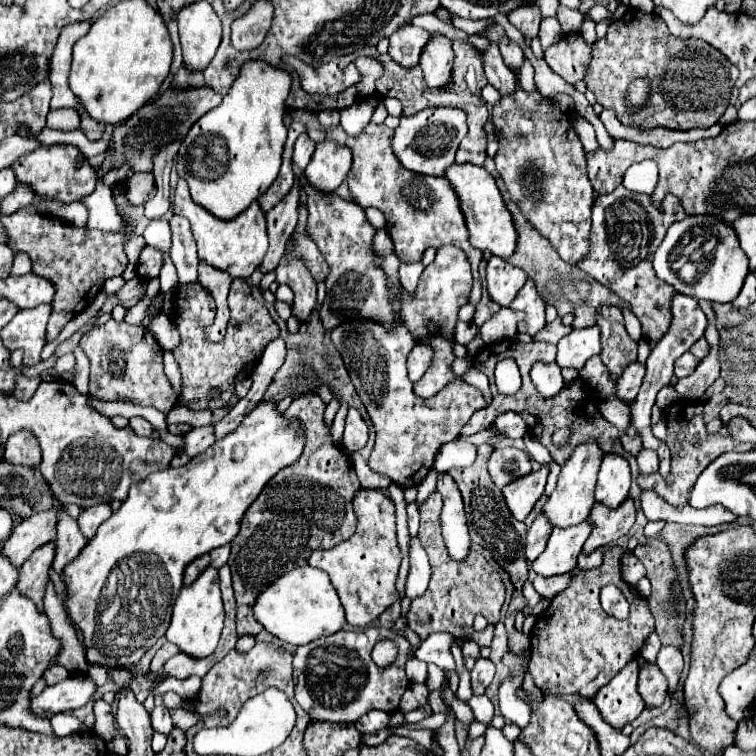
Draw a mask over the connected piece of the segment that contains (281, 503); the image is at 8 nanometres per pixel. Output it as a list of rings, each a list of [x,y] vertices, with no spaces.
[[[309,392],[307,396],[295,398],[293,404],[287,408],[285,414],[289,418],[299,418],[307,430],[307,444],[305,444],[303,456],[295,464],[283,468],[277,476],[273,476],[269,480],[269,484],[263,488],[259,498],[245,512],[243,520],[241,520],[241,532],[231,542],[231,556],[229,556],[227,564],[233,574],[233,590],[235,590],[235,600],[237,600],[237,634],[239,636],[241,634],[255,636],[263,630],[263,624],[259,624],[253,616],[253,604],[255,604],[259,592],[263,592],[263,588],[267,588],[267,584],[275,582],[279,576],[283,576],[295,568],[305,566],[307,558],[313,550],[333,548],[335,544],[347,540],[355,532],[351,500],[353,500],[353,494],[361,486],[355,476],[353,462],[331,440],[329,428],[323,420],[325,408],[327,408],[325,402],[313,392]]]

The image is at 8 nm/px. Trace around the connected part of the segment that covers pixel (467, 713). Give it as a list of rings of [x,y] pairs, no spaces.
[[[445,682],[445,684],[443,684],[443,694],[445,694],[445,700],[451,704],[451,708],[453,708],[455,716],[457,716],[461,722],[465,722],[465,724],[471,724],[471,722],[475,722],[473,710],[471,710],[471,708],[469,708],[465,702],[461,702],[461,700],[455,696],[455,692],[451,690],[449,682]]]

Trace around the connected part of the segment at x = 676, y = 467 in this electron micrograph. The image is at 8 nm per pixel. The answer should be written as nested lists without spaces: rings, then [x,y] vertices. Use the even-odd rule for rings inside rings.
[[[696,417],[690,422],[683,418],[680,419],[674,424],[671,432],[672,435],[655,436],[664,440],[668,445],[671,452],[671,468],[673,468],[671,476],[669,476],[671,484],[663,482],[665,486],[657,486],[655,490],[661,498],[665,498],[669,504],[675,504],[675,506],[685,506],[687,504],[687,492],[691,492],[697,476],[703,472],[703,468],[707,468],[707,464],[711,460],[715,460],[723,452],[745,452],[747,450],[747,444],[741,444],[741,442],[733,440],[725,426],[717,434],[707,434],[702,420]]]

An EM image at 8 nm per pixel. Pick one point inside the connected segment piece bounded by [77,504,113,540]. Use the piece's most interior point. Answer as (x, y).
(90, 519)

